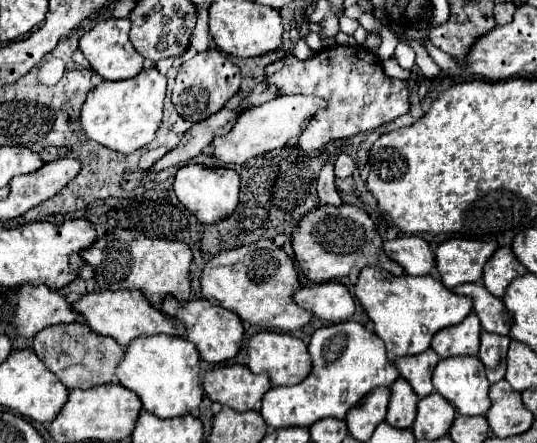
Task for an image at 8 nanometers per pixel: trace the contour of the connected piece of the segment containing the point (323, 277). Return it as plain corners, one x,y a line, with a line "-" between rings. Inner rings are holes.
319,205
317,209
309,211
293,233
293,251
305,277
313,283
339,279
349,275
351,271
361,271
367,265
381,267
391,275
405,273
401,265
393,263
393,259
387,257
387,253
383,251
383,239
375,231
371,217
357,205

